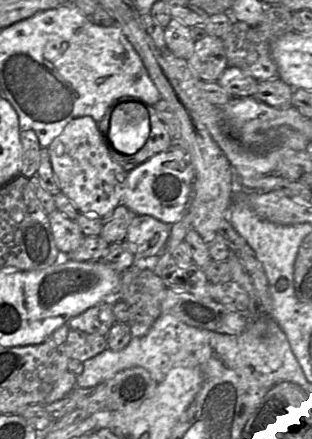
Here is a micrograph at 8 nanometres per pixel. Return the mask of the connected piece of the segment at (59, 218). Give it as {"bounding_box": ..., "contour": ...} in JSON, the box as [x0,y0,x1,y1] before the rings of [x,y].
{"bounding_box":[48,209,85,254],"contour":[[[57,209],[48,216],[51,232],[59,251],[68,254],[78,249],[85,236],[77,223]]]}

